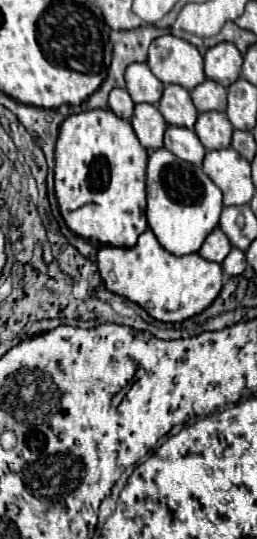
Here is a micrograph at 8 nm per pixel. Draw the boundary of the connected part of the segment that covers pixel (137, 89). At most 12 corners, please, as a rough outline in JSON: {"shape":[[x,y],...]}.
{"shape":[[145,62],[125,70],[133,102],[157,104],[163,84]]}

